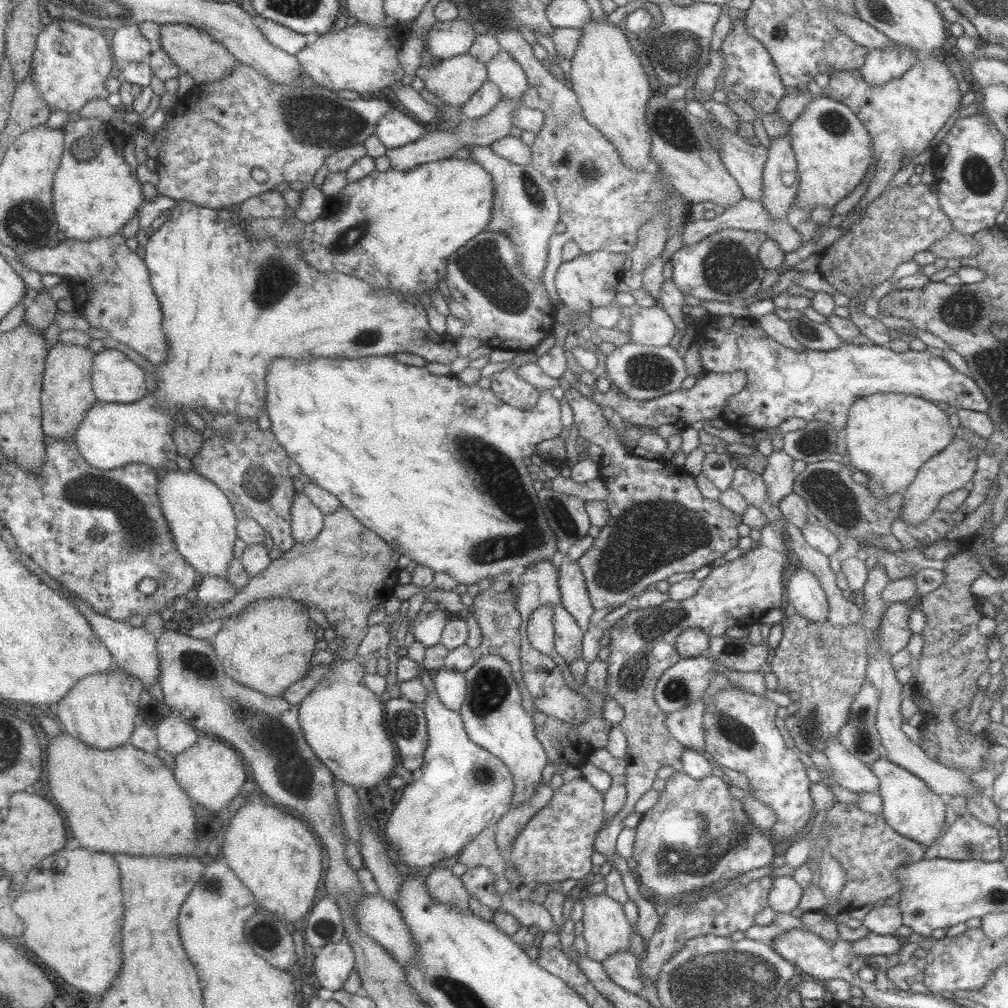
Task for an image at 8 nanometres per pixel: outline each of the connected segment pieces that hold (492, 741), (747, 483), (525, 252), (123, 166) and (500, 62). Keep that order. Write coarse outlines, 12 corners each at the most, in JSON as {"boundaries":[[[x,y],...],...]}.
{"boundaries":[[[480,655],[459,713],[512,773],[512,809],[548,763],[510,665]],[[736,466],[730,489],[768,523],[780,518],[760,475]],[[464,146],[492,175],[484,231],[514,241],[522,273],[542,282],[560,206],[532,165]],[[95,117],[66,123],[54,214],[66,239],[118,234],[142,183]],[[500,51],[487,64],[487,81],[501,98],[516,100],[527,91],[523,68]]]}

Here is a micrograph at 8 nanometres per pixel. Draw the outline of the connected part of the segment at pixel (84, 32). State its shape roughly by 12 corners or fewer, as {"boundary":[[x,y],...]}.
{"boundary":[[58,18],[32,79],[50,112],[107,99],[116,63],[101,30]]}

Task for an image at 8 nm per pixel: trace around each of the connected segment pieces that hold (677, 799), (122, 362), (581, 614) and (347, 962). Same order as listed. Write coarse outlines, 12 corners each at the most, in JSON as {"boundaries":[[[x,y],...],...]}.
{"boundaries":[[[679,767],[631,872],[670,905],[779,850],[722,777]],[[117,349],[96,353],[96,400],[118,404],[148,393],[144,371]],[[577,562],[558,564],[562,606],[583,630],[595,611]],[[345,938],[313,948],[316,986],[343,990],[355,965]]]}

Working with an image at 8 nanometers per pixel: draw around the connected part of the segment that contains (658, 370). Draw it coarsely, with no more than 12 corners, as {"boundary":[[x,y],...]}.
{"boundary":[[630,342],[603,359],[610,384],[634,400],[688,378],[670,345]]}

